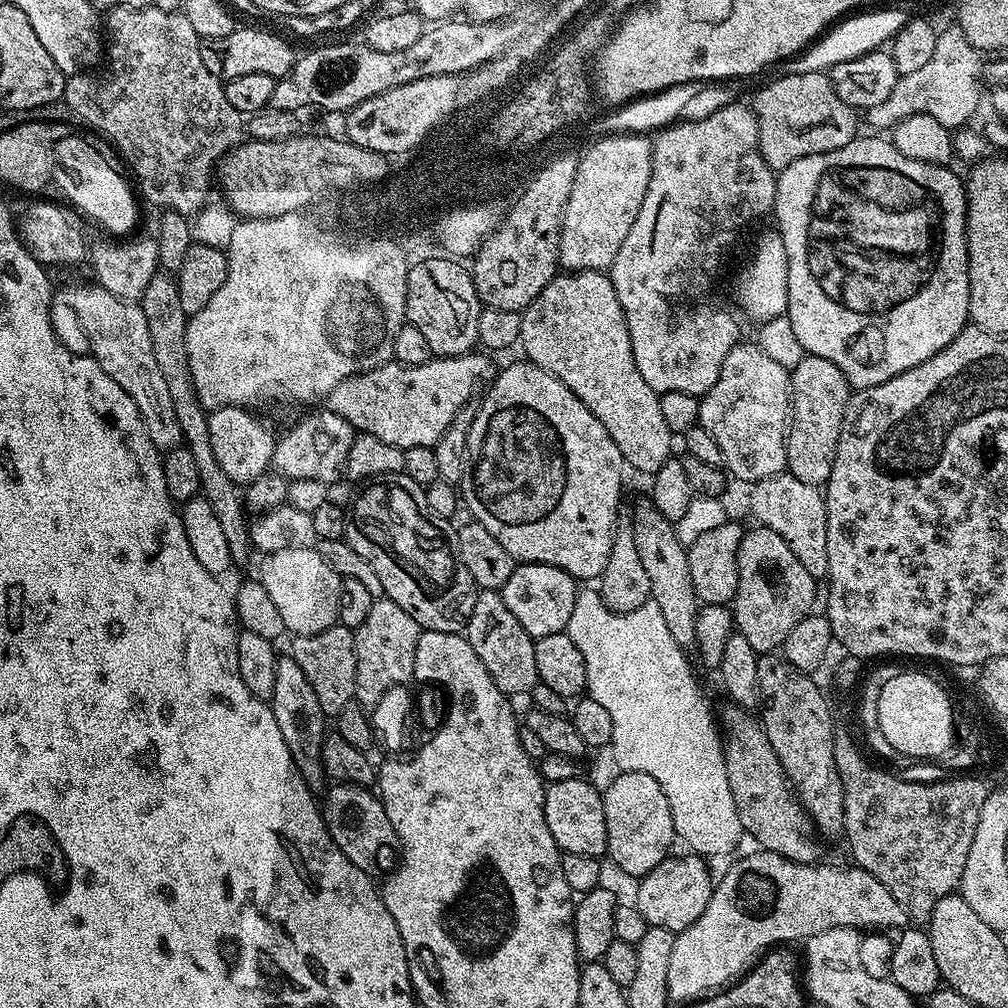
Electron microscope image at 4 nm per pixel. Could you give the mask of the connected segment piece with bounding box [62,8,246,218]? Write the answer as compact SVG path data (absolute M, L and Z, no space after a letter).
M113 8L106 16L106 63L91 74L67 77L62 97L78 119L101 132L128 159L143 199L145 196L150 203L157 204L158 209L187 218L195 216L209 203L208 191L214 188L214 173L221 158L246 136L245 117L230 106L220 79L206 70L201 43L183 11Z

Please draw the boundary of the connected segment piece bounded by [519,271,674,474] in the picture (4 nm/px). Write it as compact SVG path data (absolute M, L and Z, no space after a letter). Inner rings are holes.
M570 271L557 274L546 290L542 290L542 294L538 294L538 298L534 298L534 302L524 309L519 347L524 348L528 355L525 357L531 363L561 380L583 402L586 410L590 410L594 418L606 426L606 434L614 438L614 446L618 446L629 469L637 468L640 472L651 474L673 455L674 434L670 426L666 426L666 418L662 418L660 397L653 388L646 386L646 378L642 378L642 374L638 374L638 366L634 366L634 350L630 346L626 314L622 310L622 302L618 302L611 275Z

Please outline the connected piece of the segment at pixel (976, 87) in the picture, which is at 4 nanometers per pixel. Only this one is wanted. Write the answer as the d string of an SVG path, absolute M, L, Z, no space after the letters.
M958 26L951 27L937 31L930 62L914 70L914 74L900 76L887 98L867 109L868 124L872 127L869 129L890 130L902 118L910 118L910 114L930 114L930 118L942 122L949 130L962 129L969 123L980 104L980 80L982 84L986 64L980 61L982 53L966 42L966 34Z

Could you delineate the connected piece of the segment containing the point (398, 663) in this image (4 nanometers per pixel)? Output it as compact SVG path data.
M387 598L373 599L366 622L355 630L356 695L355 703L365 710L378 706L379 700L392 687L407 685L414 677L414 650L422 631L420 624Z

